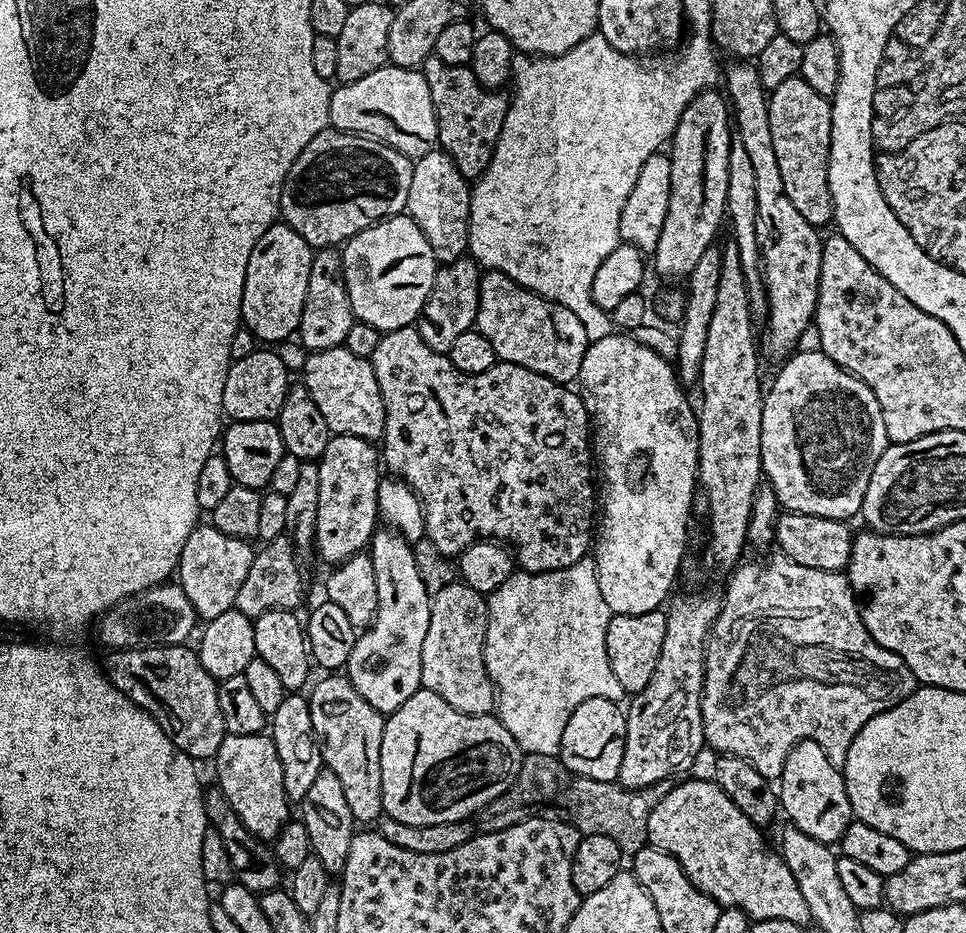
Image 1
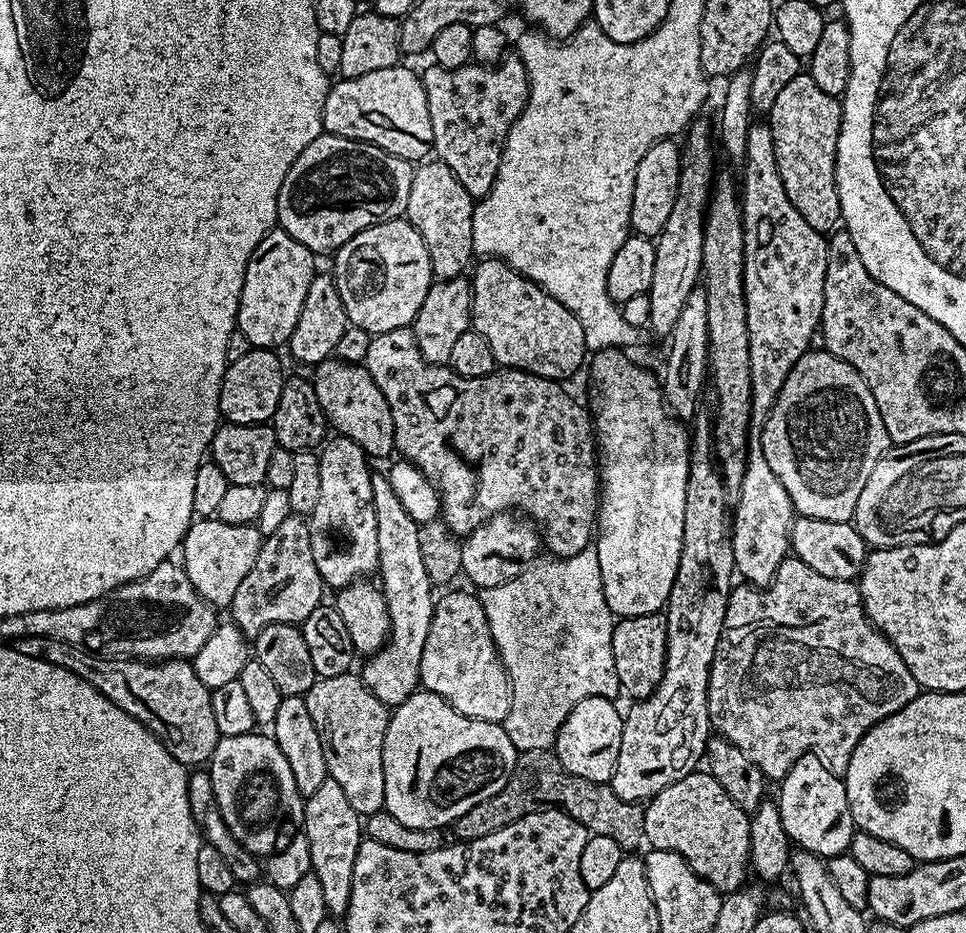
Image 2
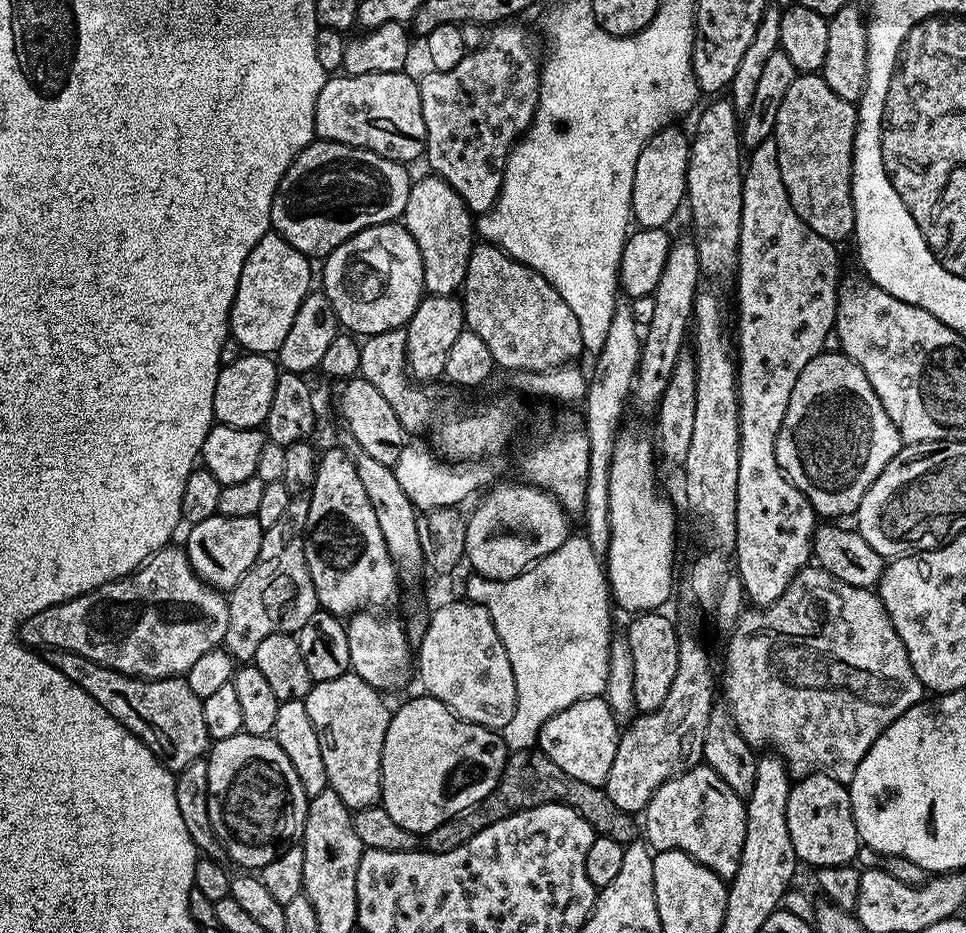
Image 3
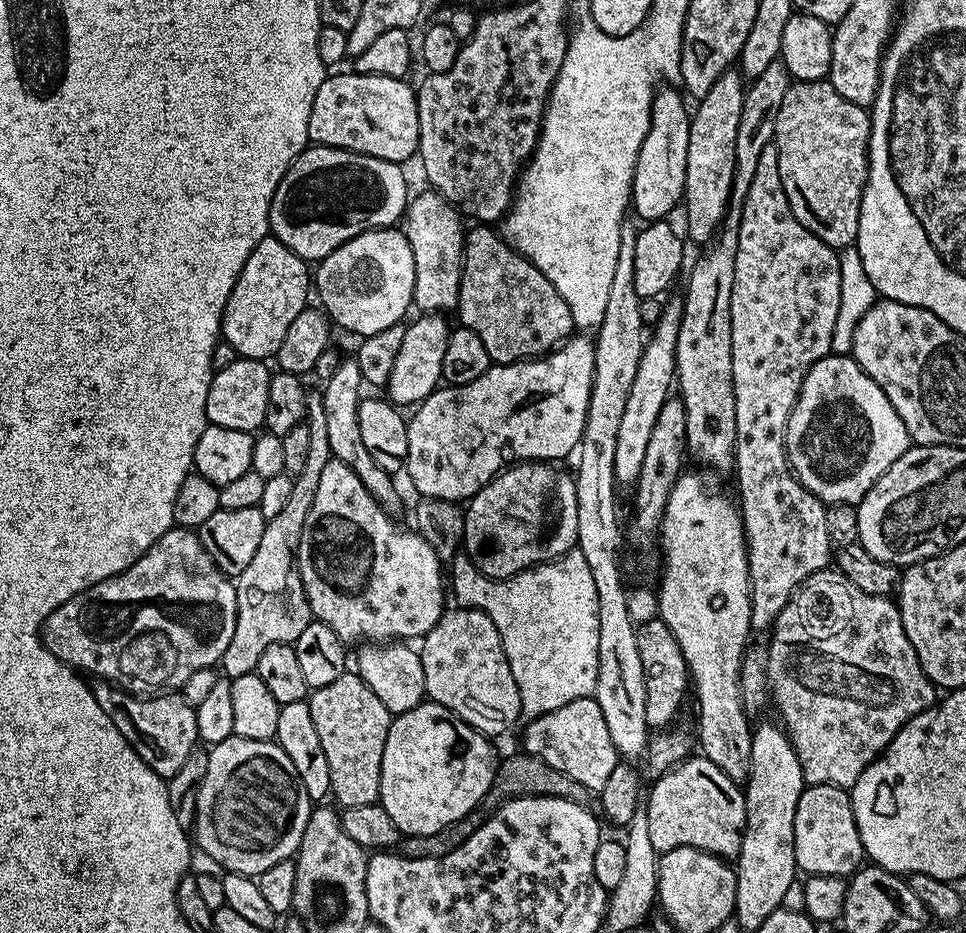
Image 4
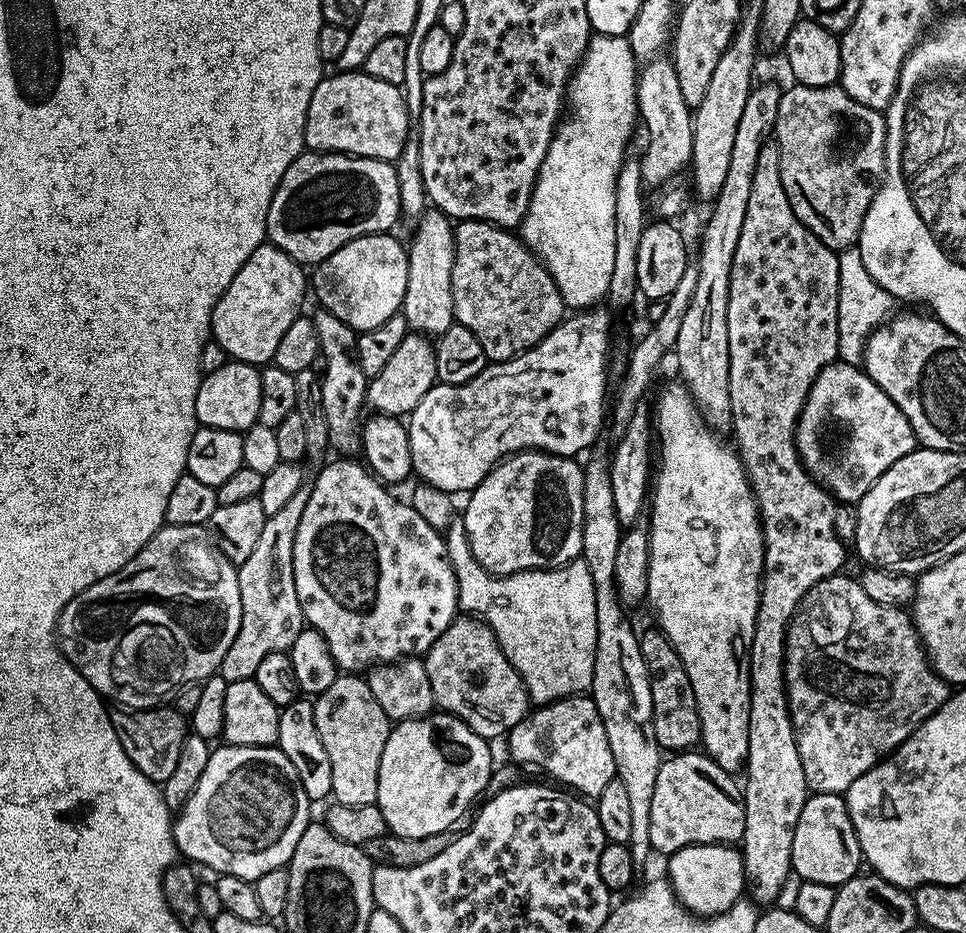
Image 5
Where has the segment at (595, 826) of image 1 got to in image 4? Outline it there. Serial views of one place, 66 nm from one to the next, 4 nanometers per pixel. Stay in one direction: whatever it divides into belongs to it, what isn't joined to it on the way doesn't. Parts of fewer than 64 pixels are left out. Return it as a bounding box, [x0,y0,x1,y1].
[398,755,590,860]

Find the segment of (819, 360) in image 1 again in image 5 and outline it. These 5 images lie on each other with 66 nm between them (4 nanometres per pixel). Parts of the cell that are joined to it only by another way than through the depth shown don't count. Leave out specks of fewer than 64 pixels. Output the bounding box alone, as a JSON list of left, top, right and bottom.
[796,364,918,505]

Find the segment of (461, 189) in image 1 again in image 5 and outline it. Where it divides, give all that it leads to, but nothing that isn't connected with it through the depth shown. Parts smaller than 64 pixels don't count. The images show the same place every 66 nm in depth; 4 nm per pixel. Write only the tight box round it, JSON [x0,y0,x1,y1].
[401,208,455,336]

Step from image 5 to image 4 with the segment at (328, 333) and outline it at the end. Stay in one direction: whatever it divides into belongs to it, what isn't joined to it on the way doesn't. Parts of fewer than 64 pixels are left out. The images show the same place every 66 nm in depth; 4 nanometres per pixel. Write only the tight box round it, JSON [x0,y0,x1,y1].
[322,358,400,514]

